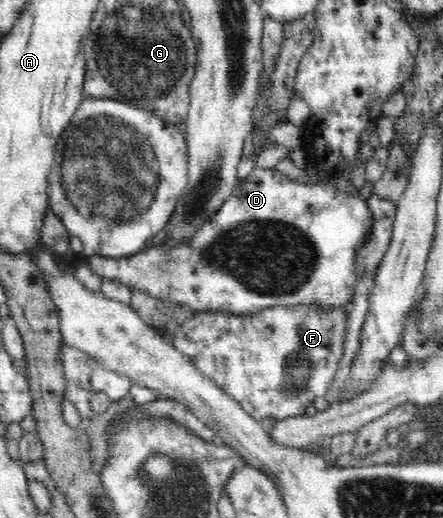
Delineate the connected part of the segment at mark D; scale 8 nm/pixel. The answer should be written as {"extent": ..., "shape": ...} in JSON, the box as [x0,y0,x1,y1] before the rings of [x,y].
{"extent":[86,167,374,315],"shape":[[[255,167],[249,176],[244,180],[238,180],[233,189],[233,194],[223,203],[222,207],[202,227],[198,229],[188,243],[176,245],[176,247],[163,247],[163,245],[147,247],[145,250],[134,254],[133,256],[124,256],[121,258],[105,258],[102,256],[86,257],[86,264],[97,273],[101,279],[116,280],[120,284],[130,288],[138,288],[149,297],[156,298],[158,301],[173,303],[173,306],[191,309],[195,314],[200,312],[218,312],[232,315],[255,314],[260,310],[277,306],[308,306],[313,304],[320,307],[324,312],[332,312],[341,309],[351,302],[354,296],[355,286],[359,283],[359,277],[356,275],[356,257],[357,251],[364,245],[366,237],[370,232],[370,227],[374,220],[370,217],[370,206],[367,200],[360,196],[359,190],[351,186],[357,194],[348,194],[339,191],[333,184],[318,180],[318,174],[308,176],[308,182],[296,181],[290,179],[284,173],[272,169]]]}

